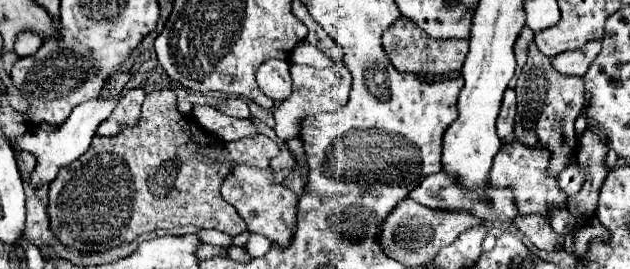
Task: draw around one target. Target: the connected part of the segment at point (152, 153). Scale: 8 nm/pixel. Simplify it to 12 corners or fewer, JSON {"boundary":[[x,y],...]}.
{"boundary":[[153,91],[135,127],[91,141],[49,185],[61,245],[99,253],[153,229],[231,237],[237,165],[221,141]]}

